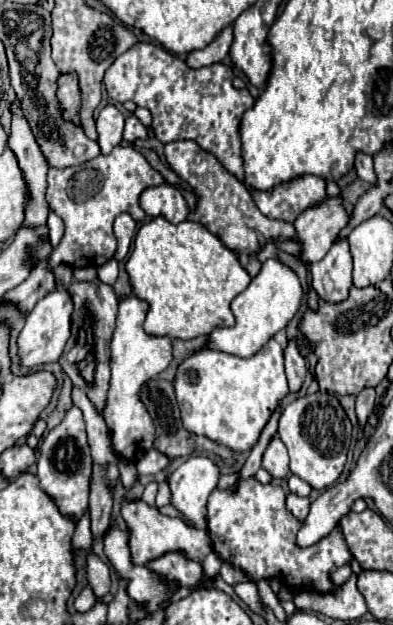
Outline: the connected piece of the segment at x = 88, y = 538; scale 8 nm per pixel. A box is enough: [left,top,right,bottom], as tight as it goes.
[73,510,93,551]

